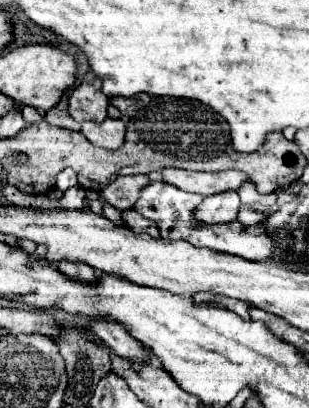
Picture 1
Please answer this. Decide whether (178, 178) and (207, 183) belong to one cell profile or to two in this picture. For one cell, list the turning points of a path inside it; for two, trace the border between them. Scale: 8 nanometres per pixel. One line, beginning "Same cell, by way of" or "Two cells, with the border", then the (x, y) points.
Same cell, by way of (193, 186)

